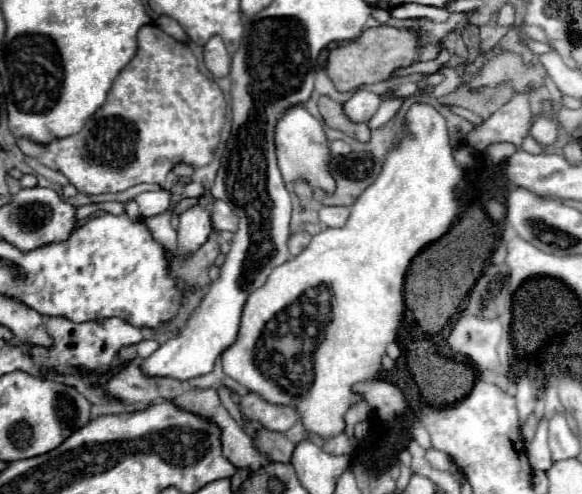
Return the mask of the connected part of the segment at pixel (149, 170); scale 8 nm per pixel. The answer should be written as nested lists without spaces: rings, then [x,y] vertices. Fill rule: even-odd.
[[[155,24],[143,26],[137,38],[139,50],[135,58],[115,78],[115,84],[107,94],[107,102],[91,116],[91,120],[85,122],[83,130],[67,138],[55,138],[47,144],[35,142],[31,138],[17,140],[17,146],[25,156],[35,158],[47,168],[63,172],[79,192],[89,196],[121,192],[141,182],[162,186],[167,174],[179,162],[185,162],[193,168],[209,164],[213,160],[213,150],[219,142],[219,132],[225,122],[225,98],[217,82],[209,80],[199,72],[197,60],[189,46],[177,42]]]

